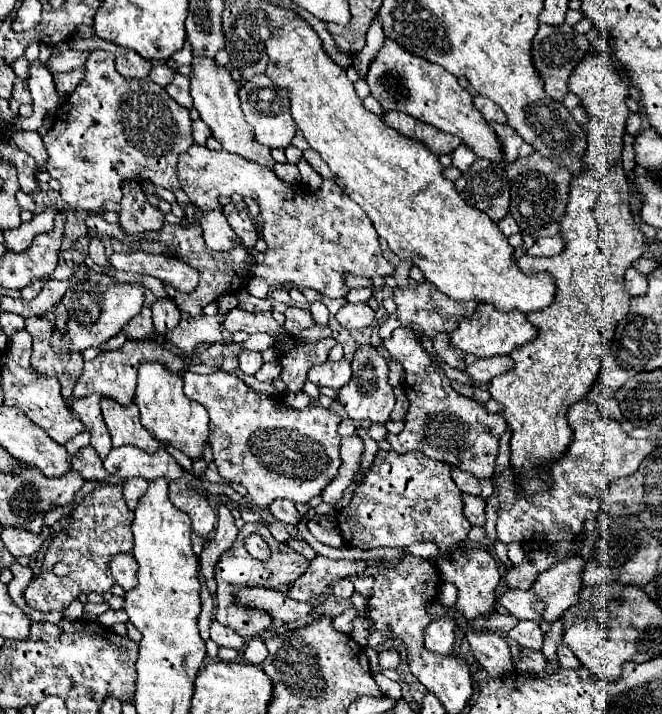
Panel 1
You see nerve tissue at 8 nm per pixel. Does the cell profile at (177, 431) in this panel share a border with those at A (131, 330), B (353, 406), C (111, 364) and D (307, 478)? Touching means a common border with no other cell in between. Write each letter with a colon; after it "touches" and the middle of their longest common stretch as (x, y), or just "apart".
A: apart
B: apart
C: touches (148, 361)
D: touches (199, 403)

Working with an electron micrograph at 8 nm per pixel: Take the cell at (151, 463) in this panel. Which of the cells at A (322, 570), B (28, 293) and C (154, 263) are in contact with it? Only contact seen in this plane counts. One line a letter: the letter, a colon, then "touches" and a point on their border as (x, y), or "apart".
A: apart
B: apart
C: apart

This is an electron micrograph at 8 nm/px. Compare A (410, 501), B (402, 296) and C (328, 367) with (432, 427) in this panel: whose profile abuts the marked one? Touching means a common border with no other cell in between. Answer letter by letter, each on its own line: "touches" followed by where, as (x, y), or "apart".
A: touches (423, 453)
B: touches (401, 326)
C: apart

